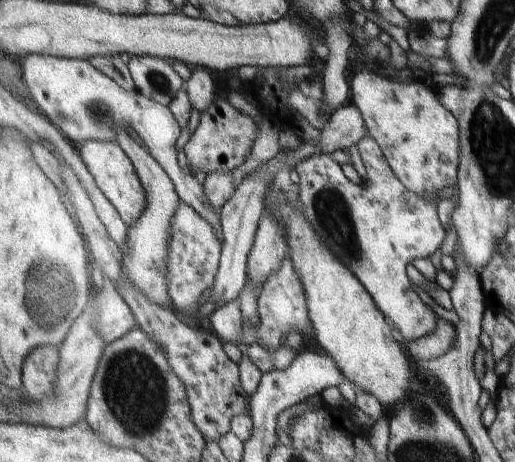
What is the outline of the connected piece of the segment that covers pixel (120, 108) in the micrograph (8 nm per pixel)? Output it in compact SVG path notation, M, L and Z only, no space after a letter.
M30 54L25 56L20 63L23 79L30 88L35 106L48 116L50 121L56 124L72 142L80 145L87 144L88 141L116 142L119 132L137 133L148 151L160 162L160 165L172 178L181 199L198 210L217 229L221 240L224 240L220 214L217 214L216 210L209 204L204 186L196 181L193 169L188 167L185 160L180 161L183 154L176 151L176 143L182 135L182 126L169 106L154 101L136 88L134 90L124 89L124 85L118 85L114 79L110 79L108 75L101 73L100 69L92 67L90 60L49 56L48 54Z

